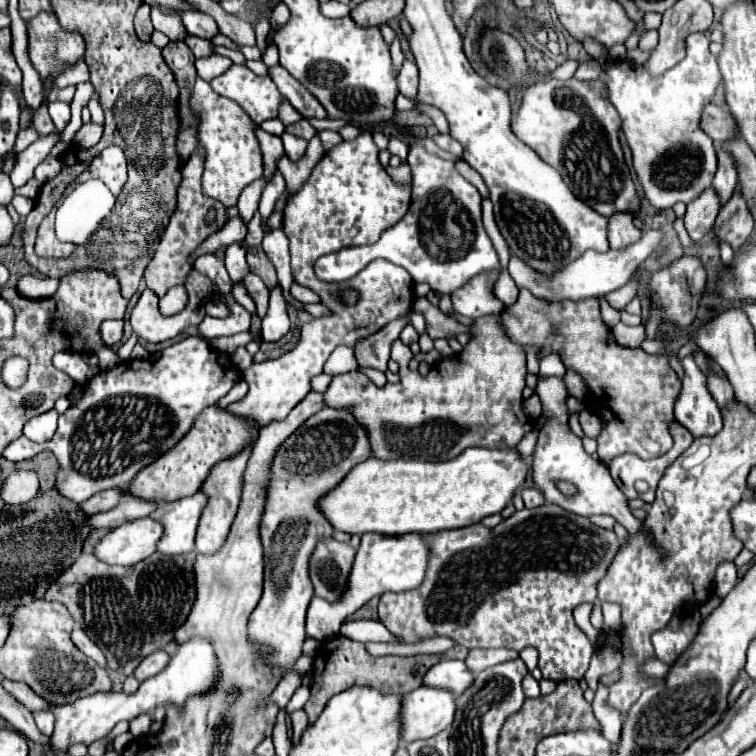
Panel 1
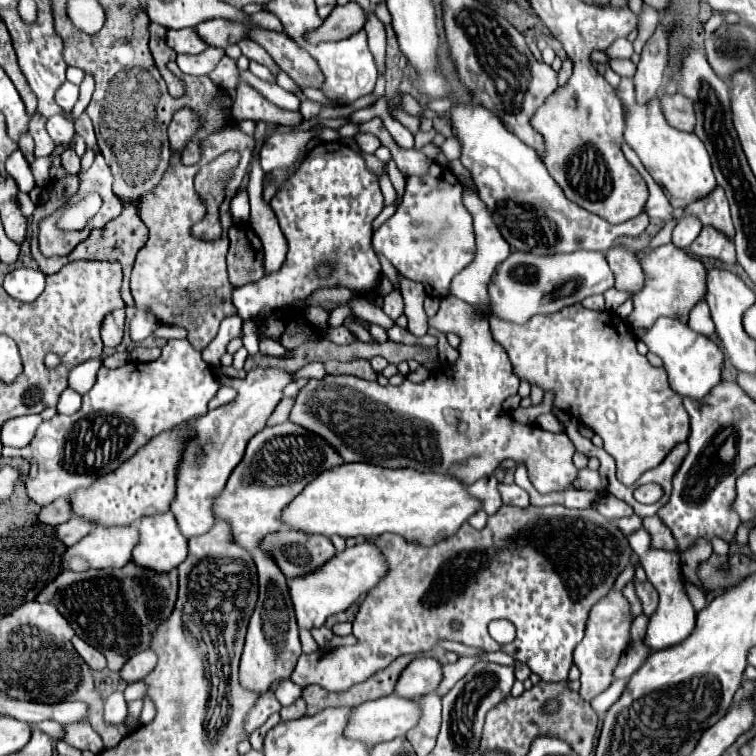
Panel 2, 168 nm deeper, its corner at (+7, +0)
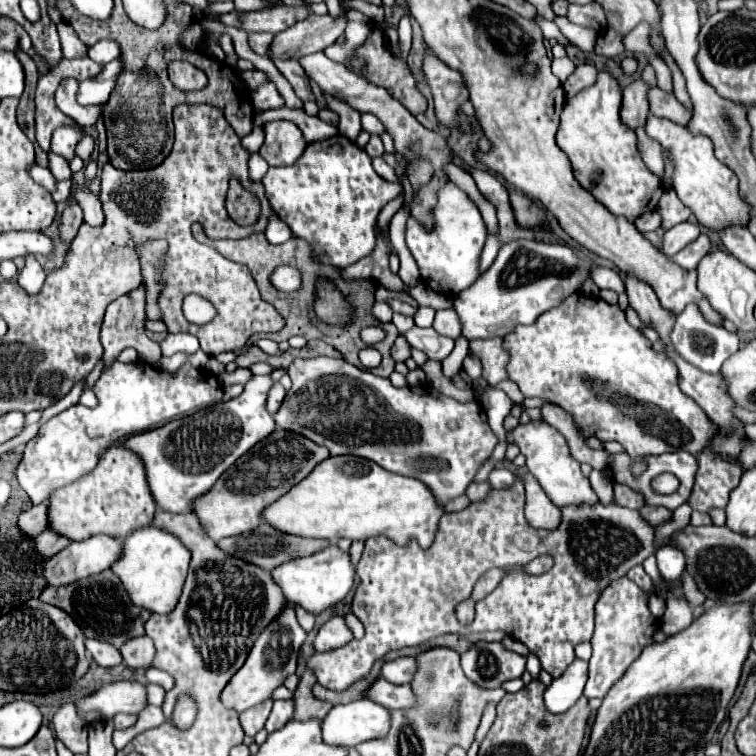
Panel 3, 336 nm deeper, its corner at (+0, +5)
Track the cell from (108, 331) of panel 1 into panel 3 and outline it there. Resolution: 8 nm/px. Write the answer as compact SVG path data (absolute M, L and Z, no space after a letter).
M138 287L136 291L124 295L124 297L118 297L116 301L112 301L112 305L106 309L104 323L102 323L102 333L100 333L100 339L102 339L102 345L104 345L104 357L102 357L102 361L106 363L106 367L126 347L136 349L138 356L146 363L154 364L162 359L160 345L152 341L152 339L148 339L146 333L144 333L144 321L146 321L144 299L146 299L146 291L144 291L144 287Z

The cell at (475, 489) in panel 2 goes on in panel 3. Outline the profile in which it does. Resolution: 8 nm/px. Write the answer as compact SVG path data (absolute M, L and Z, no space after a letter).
M482 481L482 483L470 483L468 489L466 489L466 495L470 501L484 501L492 491L492 485L490 481Z

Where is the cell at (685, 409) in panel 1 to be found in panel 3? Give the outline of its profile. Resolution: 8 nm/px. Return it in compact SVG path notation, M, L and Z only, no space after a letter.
M688 305L678 317L676 317L676 323L674 323L674 329L670 333L670 341L672 341L672 347L674 351L684 359L688 361L690 365L706 371L706 373L720 373L722 369L722 363L734 355L738 351L738 335L732 333L732 331L726 331L722 325L714 325L710 321L706 321L700 313L700 309L696 305Z

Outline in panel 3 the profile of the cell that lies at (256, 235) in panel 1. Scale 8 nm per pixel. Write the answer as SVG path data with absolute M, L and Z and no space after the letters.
M292 121L266 123L264 133L266 133L266 139L258 153L272 167L292 165L308 145L302 131Z

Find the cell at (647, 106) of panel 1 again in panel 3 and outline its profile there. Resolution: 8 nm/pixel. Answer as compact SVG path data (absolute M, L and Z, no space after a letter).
M654 115L648 117L644 125L650 139L658 141L662 145L662 151L666 159L674 165L672 171L672 187L678 195L678 199L696 215L698 223L718 231L726 225L746 225L748 223L748 205L742 201L738 193L738 179L726 165L722 165L714 157L712 141L706 135L692 135L688 127L676 125L668 119L658 119Z

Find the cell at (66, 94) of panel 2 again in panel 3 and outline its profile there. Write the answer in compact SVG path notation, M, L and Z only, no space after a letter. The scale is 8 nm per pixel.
M114 59L102 69L102 73L98 77L80 81L78 103L80 105L104 105L110 97L110 91L114 89L120 69L122 69L122 63L118 59Z

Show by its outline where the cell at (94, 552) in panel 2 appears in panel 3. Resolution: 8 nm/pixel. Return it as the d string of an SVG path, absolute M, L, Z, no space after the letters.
M94 535L84 541L70 543L58 555L46 561L44 573L50 585L68 585L88 575L96 575L122 557L124 539L110 535Z

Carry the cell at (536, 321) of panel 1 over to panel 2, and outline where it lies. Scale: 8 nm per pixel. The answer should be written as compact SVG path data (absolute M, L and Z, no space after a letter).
M575 304L555 314L537 314L523 326L503 322L495 316L489 316L489 324L495 342L499 342L507 350L509 360L515 368L515 376L519 376L519 380L529 382L531 386L539 386L543 392L553 392L555 408L571 416L579 416L585 426L589 426L595 434L603 438L605 450L617 462L619 482L631 486L635 478L663 462L663 458L673 446L687 440L689 418L687 410L683 408L681 396L673 394L673 388L667 380L667 372L663 368L651 366L649 360L637 352L635 336L629 332L631 328L617 314L609 310L595 312L583 308L581 304Z

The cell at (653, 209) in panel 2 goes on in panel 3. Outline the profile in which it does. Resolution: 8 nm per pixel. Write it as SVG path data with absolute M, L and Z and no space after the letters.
M638 127L636 129L636 135L638 135L638 149L640 149L640 157L644 161L644 165L660 179L664 179L664 159L662 159L662 149L660 149L660 143L652 141L644 127Z

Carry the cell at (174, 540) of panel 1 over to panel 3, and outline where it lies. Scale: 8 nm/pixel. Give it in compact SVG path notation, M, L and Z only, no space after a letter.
M156 525L136 529L124 543L124 555L112 565L112 571L122 579L132 603L154 613L170 613L182 593L190 565L190 551L182 545L182 541L178 541L178 537L166 529L158 529Z

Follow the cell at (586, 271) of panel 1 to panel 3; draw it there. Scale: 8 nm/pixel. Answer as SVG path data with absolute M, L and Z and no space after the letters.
M514 239L506 243L498 251L494 265L454 297L454 309L462 321L462 335L470 341L504 337L516 323L534 323L538 315L558 307L572 293L582 291L584 279L592 279L594 267L600 267L600 263L572 253L566 245L552 245L534 239Z

